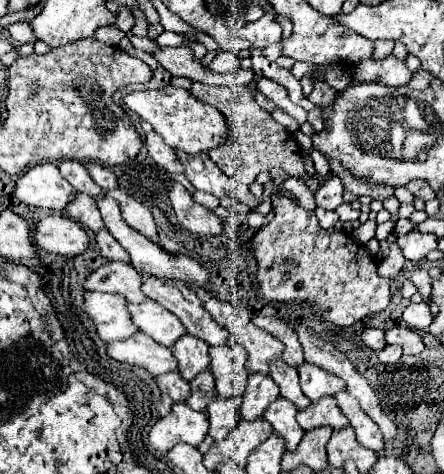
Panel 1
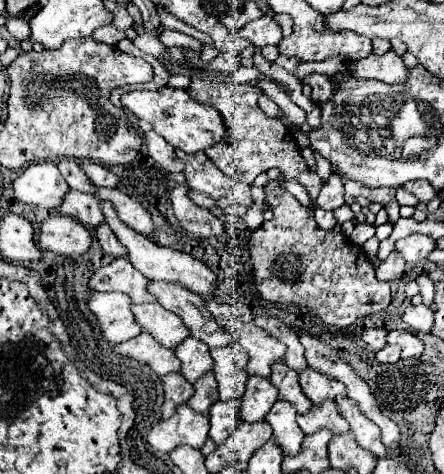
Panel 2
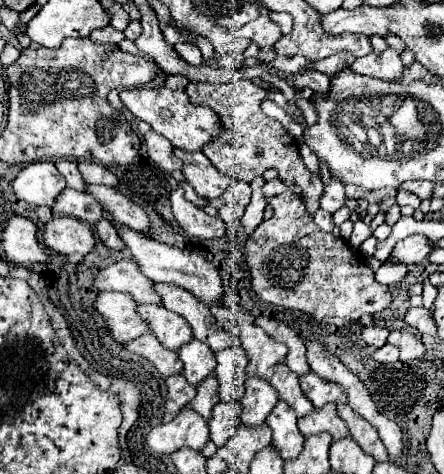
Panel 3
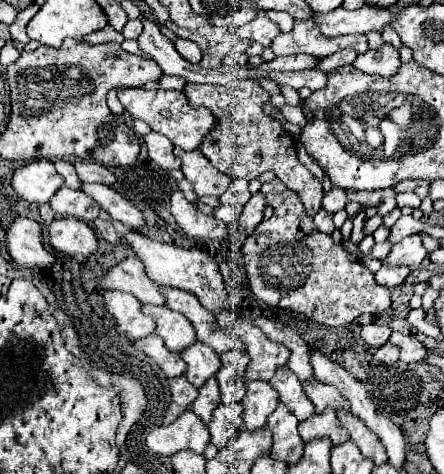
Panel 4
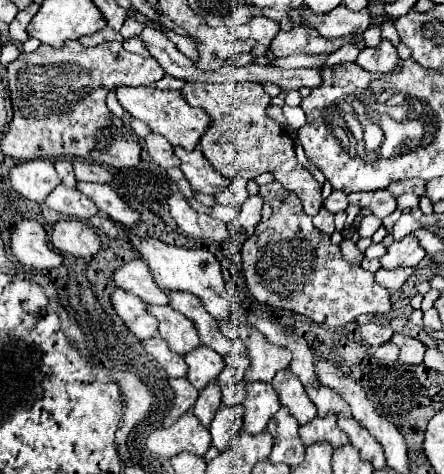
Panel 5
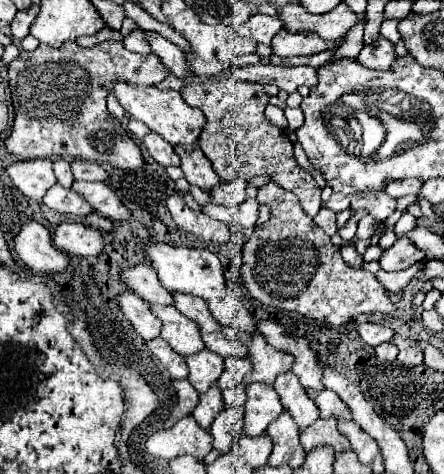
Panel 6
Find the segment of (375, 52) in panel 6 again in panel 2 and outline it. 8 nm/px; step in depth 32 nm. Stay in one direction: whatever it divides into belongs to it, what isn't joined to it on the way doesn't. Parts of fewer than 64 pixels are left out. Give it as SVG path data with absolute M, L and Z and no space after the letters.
M388 50L382 56L370 54L366 58L354 60L348 64L348 70L360 78L376 78L386 84L402 84L406 80L406 66L394 50Z

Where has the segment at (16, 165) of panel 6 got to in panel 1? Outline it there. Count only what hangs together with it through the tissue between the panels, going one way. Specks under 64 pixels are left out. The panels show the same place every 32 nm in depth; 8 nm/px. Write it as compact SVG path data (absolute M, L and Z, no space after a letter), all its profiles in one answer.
M52 162L28 168L16 180L14 188L14 196L20 202L56 212L60 212L66 206L66 202L72 198L72 192L74 188L64 180L58 166Z

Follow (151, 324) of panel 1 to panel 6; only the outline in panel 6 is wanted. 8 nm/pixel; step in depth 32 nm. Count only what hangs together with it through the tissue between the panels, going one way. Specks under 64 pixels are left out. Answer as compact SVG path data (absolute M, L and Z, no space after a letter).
M152 306L152 312L162 320L164 326L160 336L172 346L174 352L192 356L192 352L200 352L200 348L206 348L196 322L188 320L174 306Z

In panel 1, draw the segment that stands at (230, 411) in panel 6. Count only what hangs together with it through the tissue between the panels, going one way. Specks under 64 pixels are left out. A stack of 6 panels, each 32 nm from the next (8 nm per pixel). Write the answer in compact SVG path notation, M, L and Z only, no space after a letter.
M242 396L218 398L208 404L208 410L206 410L208 422L210 422L208 434L216 442L224 440L224 436L228 436L228 432L232 432L232 428L240 420L240 404L242 404Z

